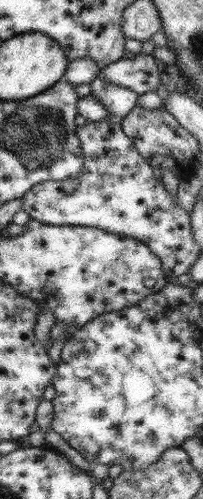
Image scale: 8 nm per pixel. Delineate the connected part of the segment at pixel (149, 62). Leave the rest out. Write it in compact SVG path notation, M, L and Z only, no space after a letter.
M148 54L135 55L133 59L119 59L99 69L104 81L122 87L138 96L155 92L158 81L158 66L154 57Z

